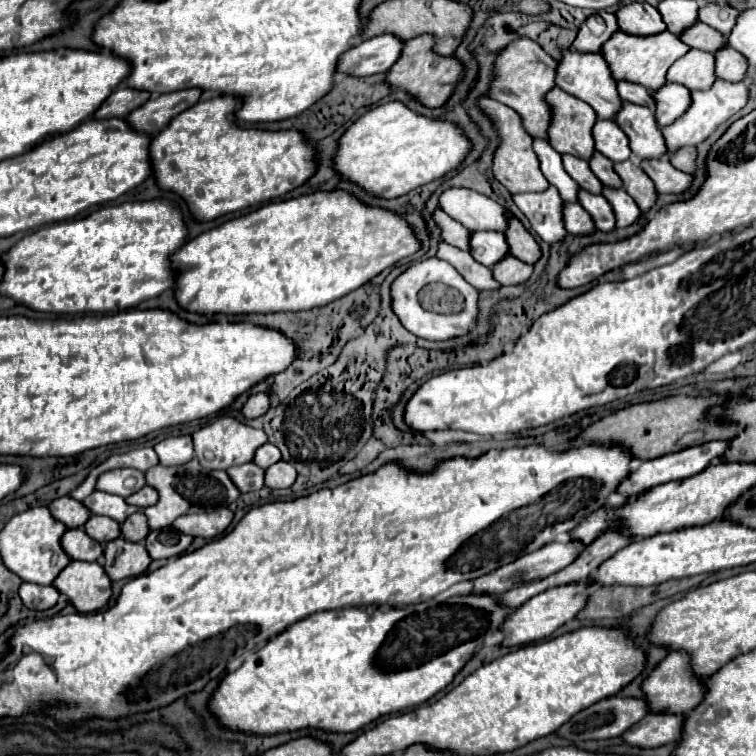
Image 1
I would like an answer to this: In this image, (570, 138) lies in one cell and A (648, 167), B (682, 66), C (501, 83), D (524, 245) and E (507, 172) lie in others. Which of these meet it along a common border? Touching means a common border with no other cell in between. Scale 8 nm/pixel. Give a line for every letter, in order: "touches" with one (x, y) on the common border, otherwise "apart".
A: apart
B: apart
C: touches (549, 111)
D: apart
E: apart

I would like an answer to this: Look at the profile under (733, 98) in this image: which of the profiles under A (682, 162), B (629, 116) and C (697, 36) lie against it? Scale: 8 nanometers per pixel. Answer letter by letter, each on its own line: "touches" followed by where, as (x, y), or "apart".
A: touches (680, 148)
B: touches (663, 137)
C: apart

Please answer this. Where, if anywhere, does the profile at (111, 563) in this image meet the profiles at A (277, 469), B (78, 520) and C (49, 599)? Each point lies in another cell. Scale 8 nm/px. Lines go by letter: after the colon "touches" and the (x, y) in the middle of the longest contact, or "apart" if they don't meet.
A: apart
B: apart
C: apart

